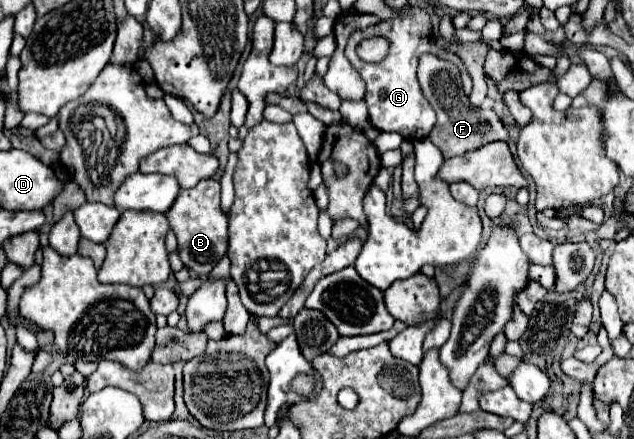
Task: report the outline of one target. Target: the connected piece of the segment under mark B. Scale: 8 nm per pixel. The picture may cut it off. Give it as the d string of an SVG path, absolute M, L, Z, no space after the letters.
M203 179L193 189L181 191L173 207L167 211L167 219L177 235L179 257L183 265L197 275L209 275L229 247L229 219L221 209L219 179Z

